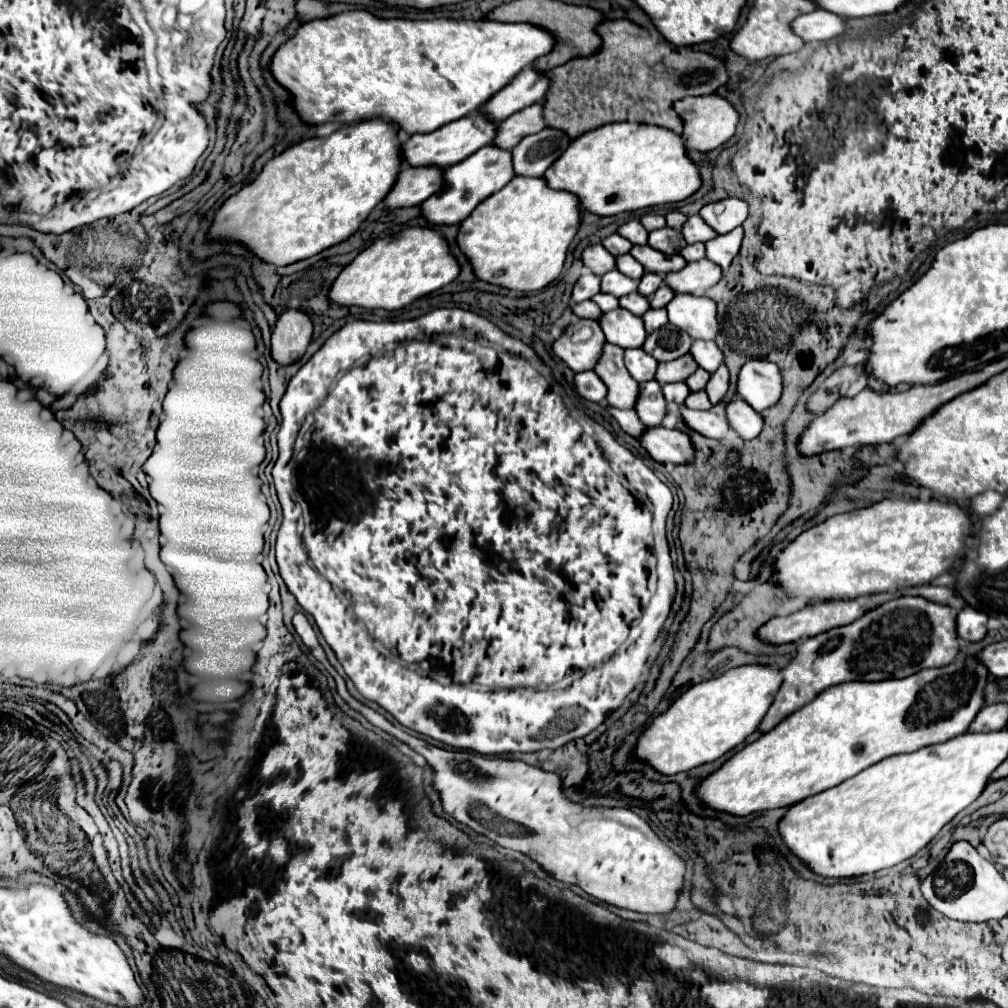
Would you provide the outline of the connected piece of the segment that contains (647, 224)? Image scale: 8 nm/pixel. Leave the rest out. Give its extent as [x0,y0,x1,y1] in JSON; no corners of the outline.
[640,214,666,232]

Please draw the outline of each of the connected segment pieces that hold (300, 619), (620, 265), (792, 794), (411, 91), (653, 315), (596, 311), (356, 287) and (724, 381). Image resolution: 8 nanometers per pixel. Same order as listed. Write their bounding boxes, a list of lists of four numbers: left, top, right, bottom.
[[292,612,316,638],[616,254,644,274],[694,658,990,816],[272,10,552,134],[642,308,668,334],[572,300,600,320],[328,228,460,310],[704,366,728,404]]

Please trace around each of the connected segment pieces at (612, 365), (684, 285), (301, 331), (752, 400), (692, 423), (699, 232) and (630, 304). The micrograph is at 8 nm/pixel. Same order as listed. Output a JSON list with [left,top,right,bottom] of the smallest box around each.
[[592,342,638,408],[664,258,722,292],[270,310,312,366],[736,360,782,412],[680,406,730,438],[682,216,716,244],[618,292,650,316]]

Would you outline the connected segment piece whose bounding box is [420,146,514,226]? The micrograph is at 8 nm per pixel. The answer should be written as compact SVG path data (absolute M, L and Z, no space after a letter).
M484 146L476 154L468 156L464 162L458 162L456 166L448 166L448 170L444 170L444 188L442 192L432 194L428 200L420 204L422 216L428 220L430 226L460 224L478 206L478 202L506 186L512 178L514 174L510 168L508 152L496 146Z

